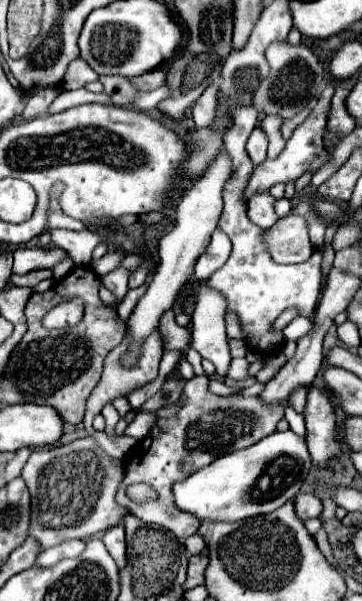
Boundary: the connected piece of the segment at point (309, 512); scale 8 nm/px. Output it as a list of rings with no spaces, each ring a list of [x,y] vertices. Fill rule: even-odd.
[[[299,493],[295,497],[295,513],[297,513],[297,517],[301,521],[319,517],[321,511],[323,511],[323,505],[321,505],[321,501],[313,493]]]

